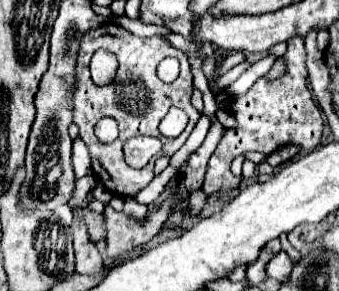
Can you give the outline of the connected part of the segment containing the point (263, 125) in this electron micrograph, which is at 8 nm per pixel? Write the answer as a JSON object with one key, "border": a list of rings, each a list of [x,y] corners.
{"border":[[[295,36],[291,42],[287,42],[287,74],[277,80],[257,80],[243,96],[231,98],[231,112],[237,116],[237,126],[229,128],[217,150],[209,158],[205,182],[203,182],[203,192],[205,194],[215,194],[219,190],[229,190],[235,188],[241,178],[235,178],[231,174],[231,162],[235,156],[247,152],[247,150],[257,150],[263,154],[271,154],[275,148],[283,144],[295,144],[301,146],[303,150],[315,150],[321,142],[323,136],[323,118],[319,106],[313,102],[313,96],[307,88],[307,68],[305,68],[305,46],[303,38]]]}

